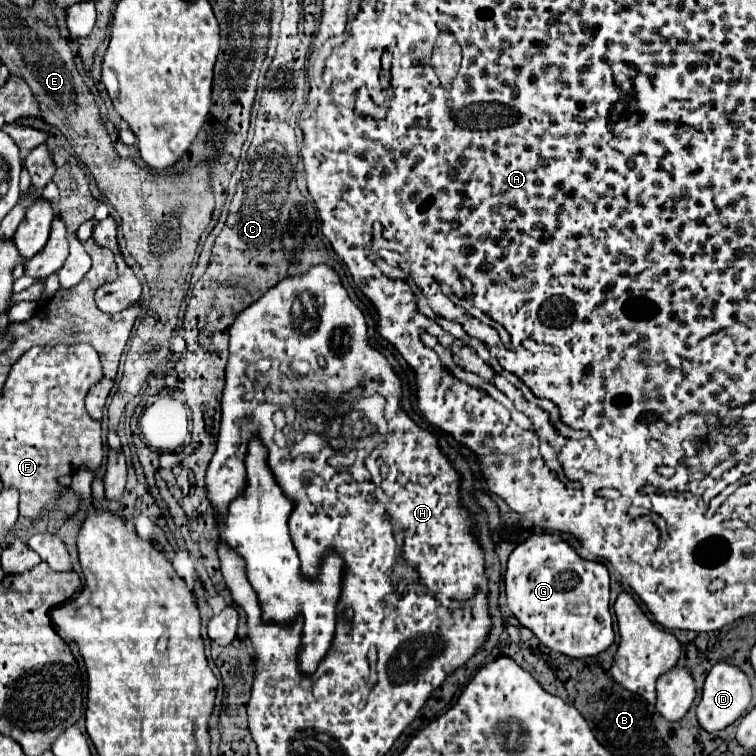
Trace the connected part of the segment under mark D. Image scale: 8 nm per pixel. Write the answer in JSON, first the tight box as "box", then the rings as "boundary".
{"box":[697,661,751,733],"boundary":[[[717,661],[711,667],[711,671],[707,673],[701,703],[697,705],[699,725],[709,733],[725,729],[727,725],[731,725],[735,719],[739,719],[745,713],[749,703],[751,703],[751,685],[749,685],[747,675],[739,667],[735,667],[727,661]]]}

